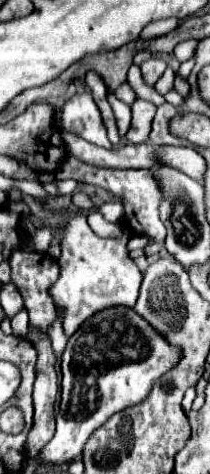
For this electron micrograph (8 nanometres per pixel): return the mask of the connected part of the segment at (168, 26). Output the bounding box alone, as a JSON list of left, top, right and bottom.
[141,18,179,38]

